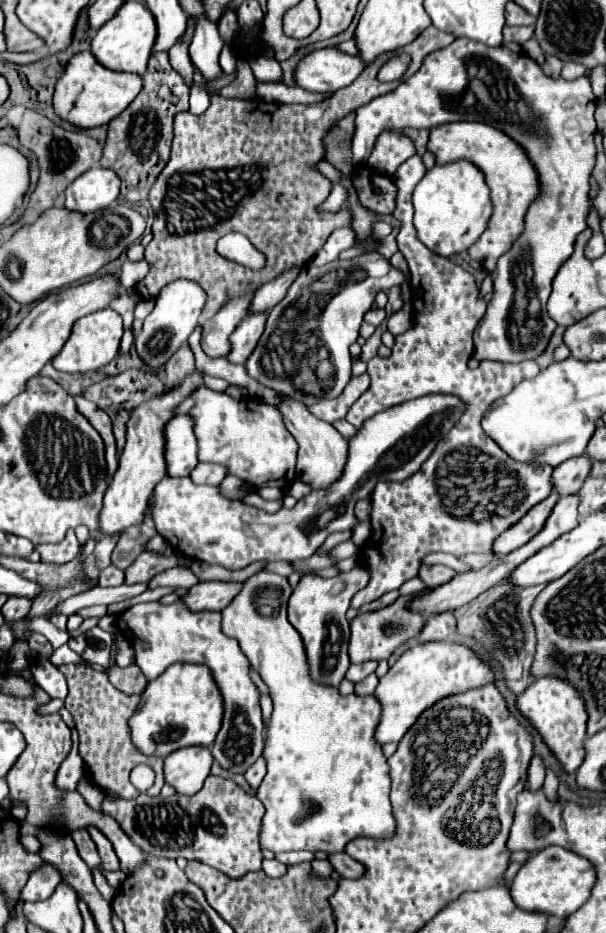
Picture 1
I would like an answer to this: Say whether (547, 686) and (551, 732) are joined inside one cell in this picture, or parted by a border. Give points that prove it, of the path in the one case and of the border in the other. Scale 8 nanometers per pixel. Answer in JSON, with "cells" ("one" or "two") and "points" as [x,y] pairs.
{"cells":"one","points":[[549,732]]}

